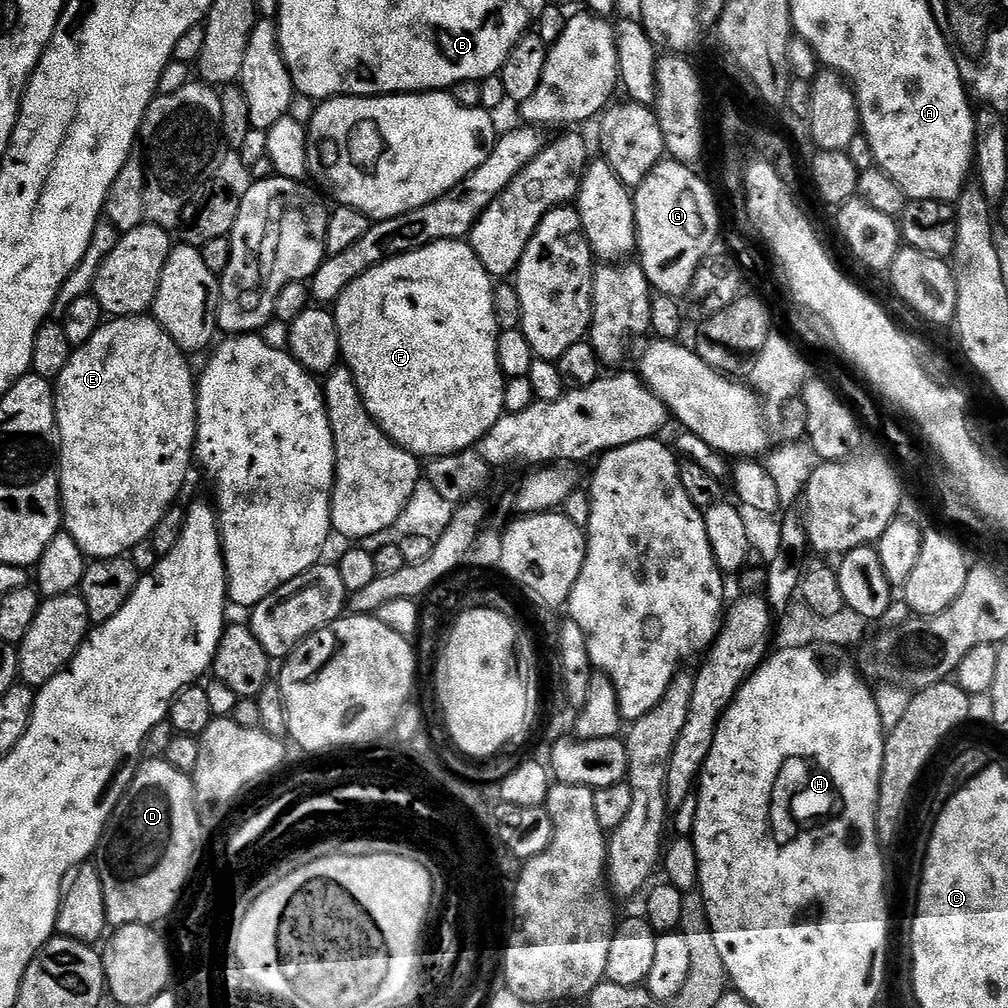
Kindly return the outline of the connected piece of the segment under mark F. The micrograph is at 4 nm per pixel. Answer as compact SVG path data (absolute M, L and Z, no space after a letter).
M443 240L428 244L425 248L414 250L405 256L396 256L393 260L383 260L366 274L362 274L336 299L334 305L336 329L340 335L340 354L343 363L352 371L358 394L370 414L370 418L387 434L389 440L411 456L417 458L437 458L453 456L478 445L504 411L504 389L506 377L498 366L498 346L496 337L496 315L494 314L494 280L474 254L471 243L464 240Z

